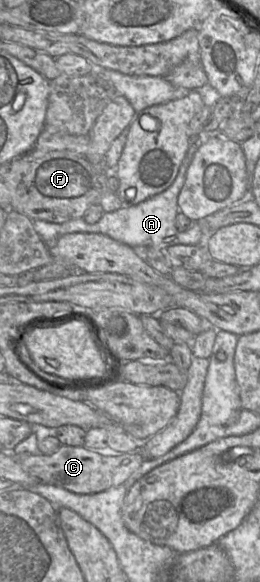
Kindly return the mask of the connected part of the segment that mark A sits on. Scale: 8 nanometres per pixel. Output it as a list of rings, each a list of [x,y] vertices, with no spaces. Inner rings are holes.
[[[191,144],[179,168],[174,182],[163,192],[130,207],[122,207],[113,212],[105,212],[95,224],[88,224],[83,218],[73,219],[64,223],[51,223],[42,220],[33,221],[36,232],[40,235],[48,249],[56,246],[57,240],[68,233],[99,233],[118,242],[134,247],[153,247],[165,250],[172,245],[203,245],[203,227],[199,223],[185,231],[177,230],[175,221],[179,212],[178,196],[185,182],[185,175],[198,144]]]

